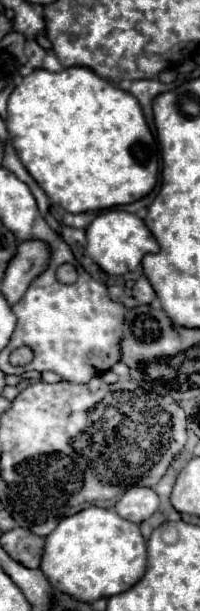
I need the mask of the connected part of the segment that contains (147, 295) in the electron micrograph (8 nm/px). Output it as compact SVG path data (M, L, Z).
M139 277L133 285L133 297L139 301L139 303L151 303L155 299L155 291L151 287L151 283L145 279L145 277Z

